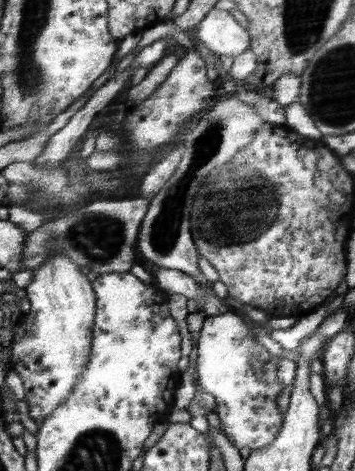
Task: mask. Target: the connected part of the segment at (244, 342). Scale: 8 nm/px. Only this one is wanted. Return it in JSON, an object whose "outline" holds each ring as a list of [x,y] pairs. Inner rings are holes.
{"outline":[[[237,311],[206,316],[202,326],[198,345],[194,348],[197,353],[198,387],[214,395],[215,413],[220,417],[220,425],[228,440],[238,450],[245,446],[252,451],[260,450],[275,440],[284,421],[284,413],[279,410],[276,400],[284,388],[276,374],[278,358],[255,340],[255,335],[242,321],[242,314]],[[252,356],[266,365],[264,379],[258,378],[252,369]]]}

